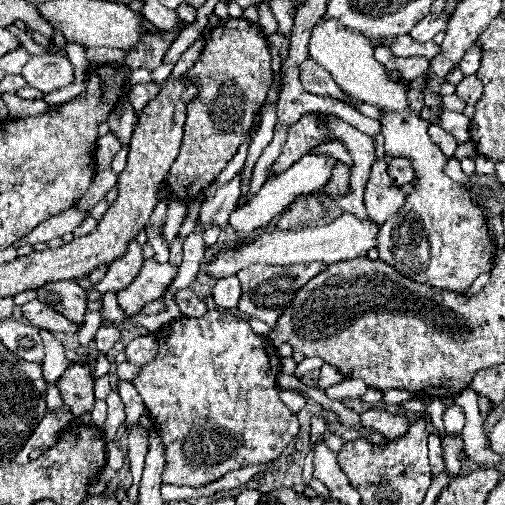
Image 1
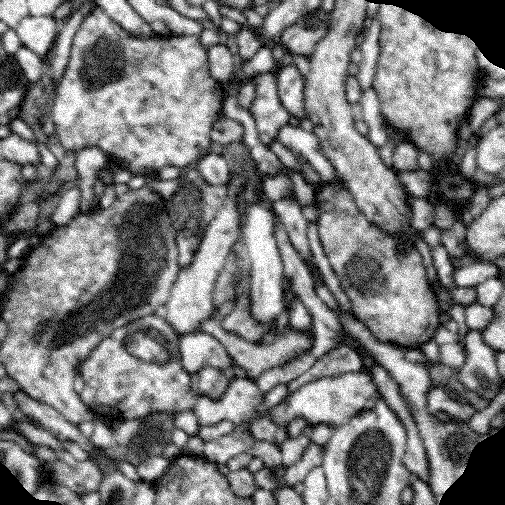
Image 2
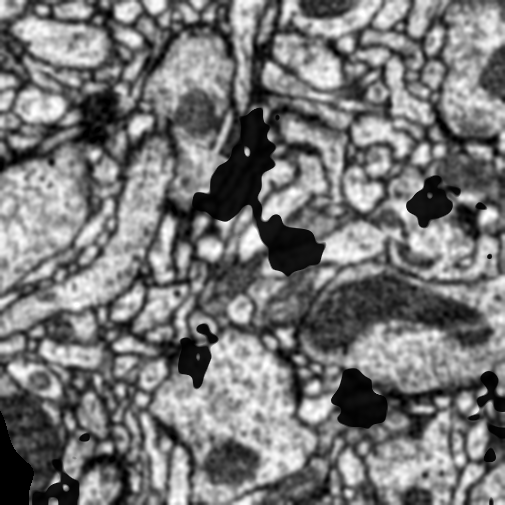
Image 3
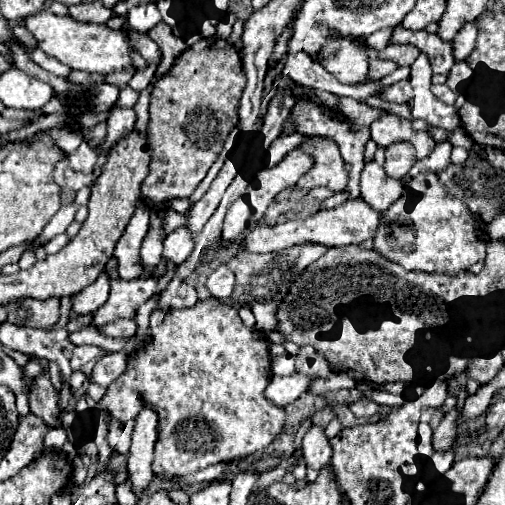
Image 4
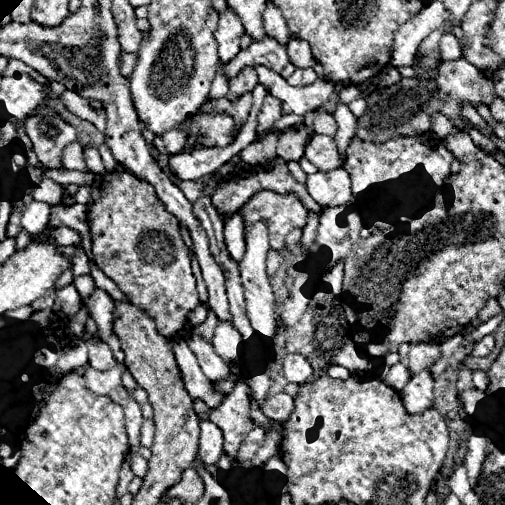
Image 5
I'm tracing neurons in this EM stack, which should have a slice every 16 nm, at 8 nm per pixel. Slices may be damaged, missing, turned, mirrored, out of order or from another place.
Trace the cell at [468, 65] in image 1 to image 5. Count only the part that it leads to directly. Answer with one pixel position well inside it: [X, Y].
[276, 24]

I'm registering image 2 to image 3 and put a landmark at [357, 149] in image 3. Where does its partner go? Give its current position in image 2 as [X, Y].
[234, 377]

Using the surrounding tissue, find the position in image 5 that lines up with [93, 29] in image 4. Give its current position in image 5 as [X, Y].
[10, 264]

